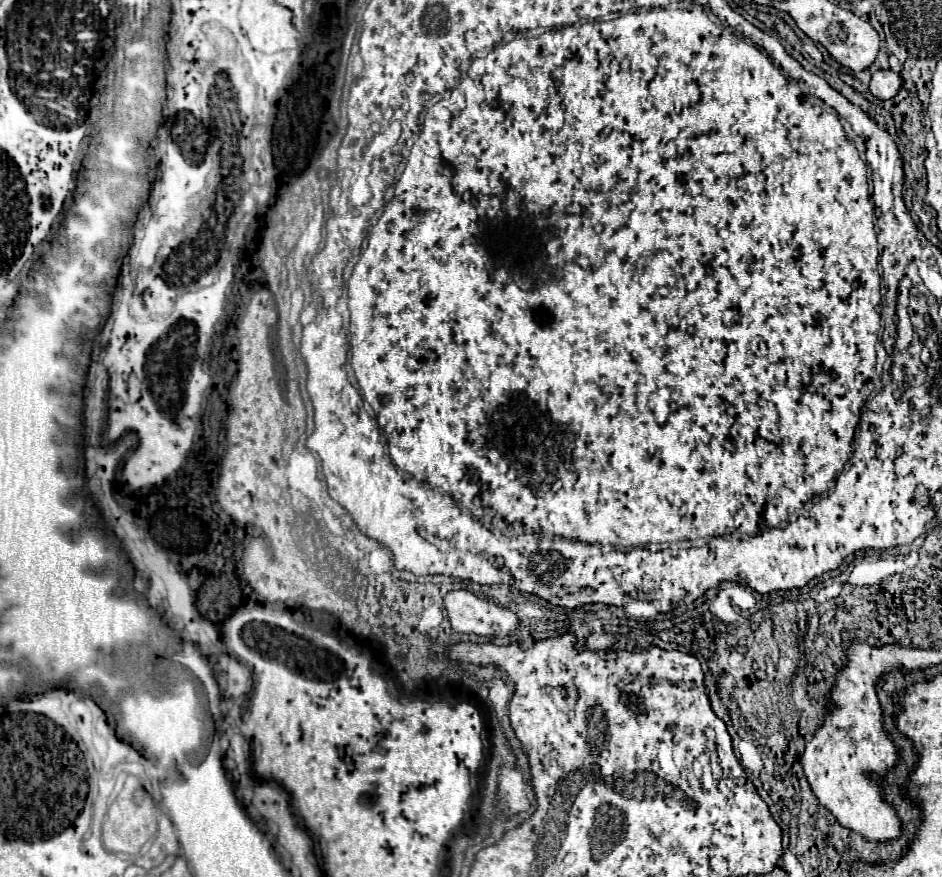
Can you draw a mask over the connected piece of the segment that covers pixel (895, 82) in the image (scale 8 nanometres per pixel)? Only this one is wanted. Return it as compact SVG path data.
M876 71L870 81L870 93L876 99L892 99L900 91L902 79L894 71Z

